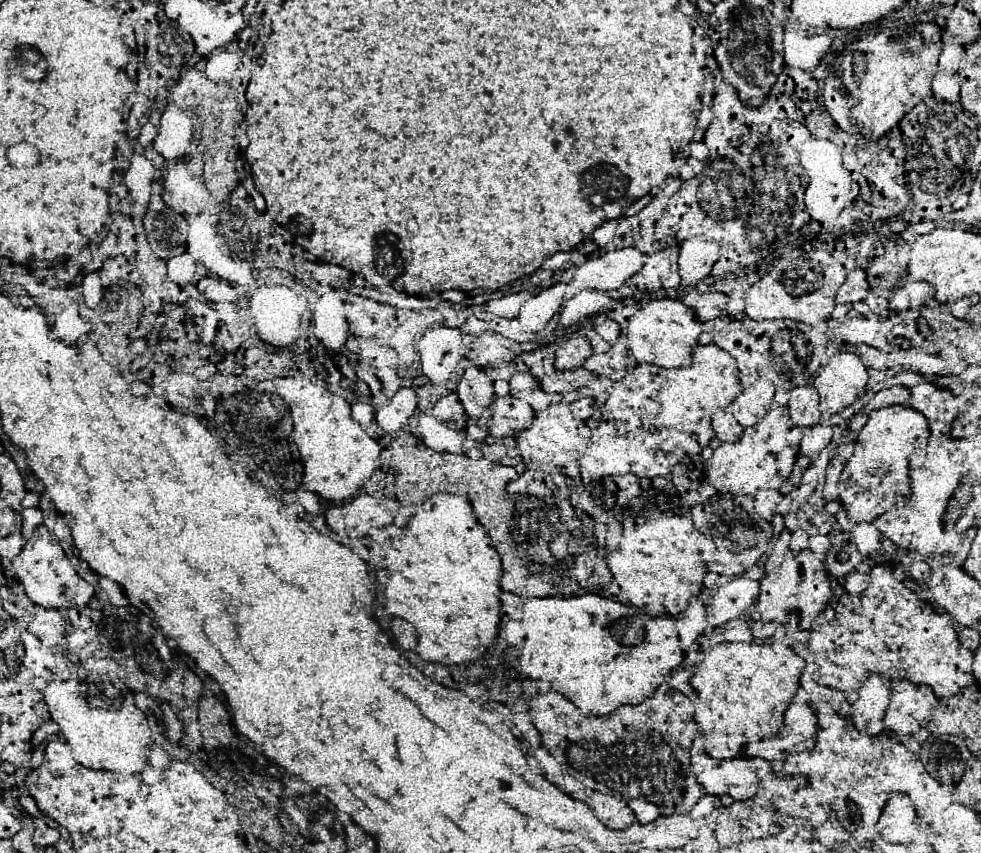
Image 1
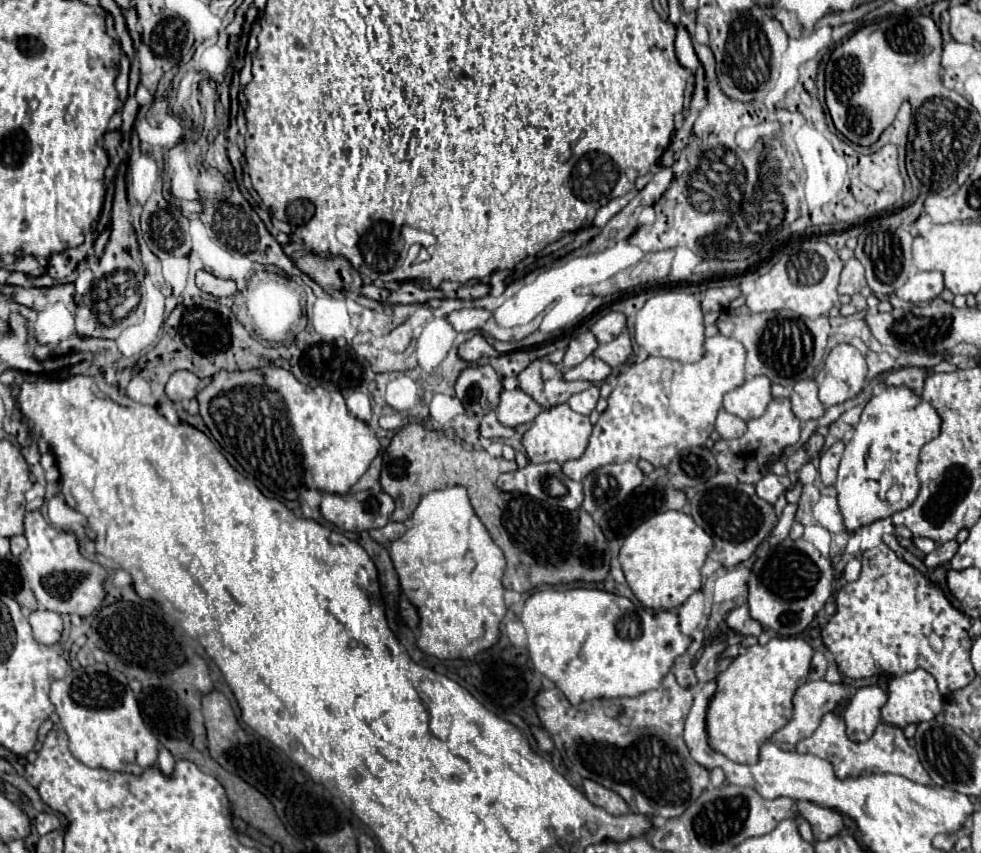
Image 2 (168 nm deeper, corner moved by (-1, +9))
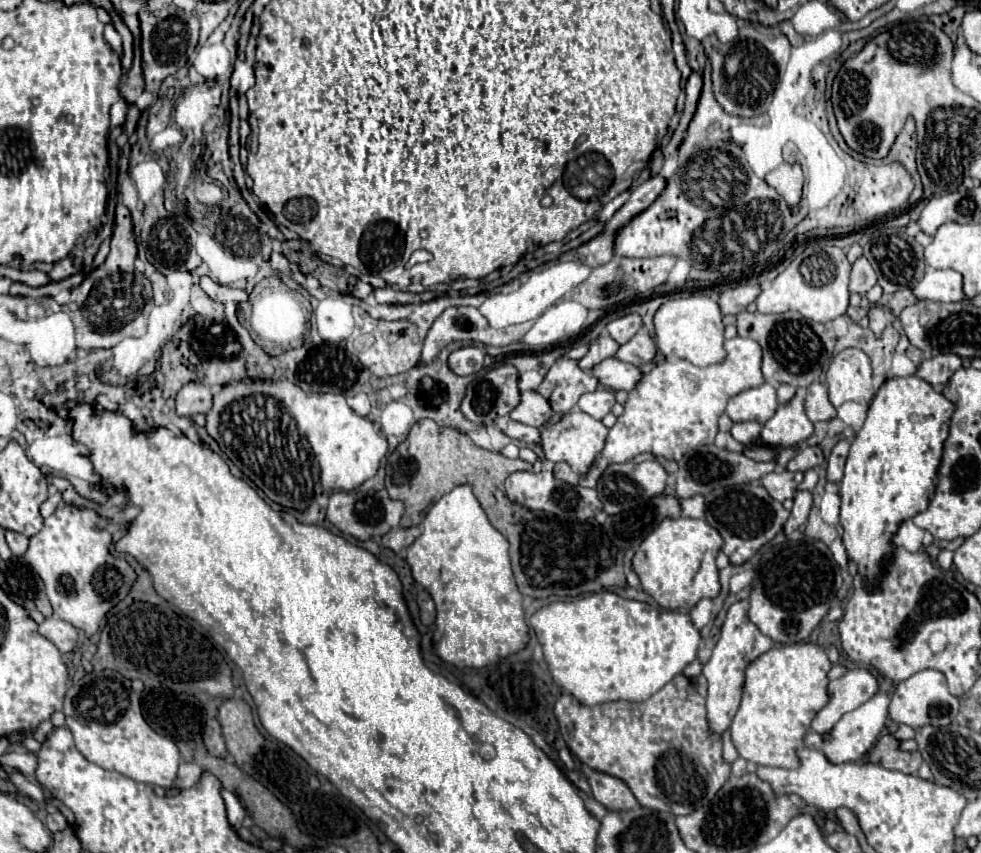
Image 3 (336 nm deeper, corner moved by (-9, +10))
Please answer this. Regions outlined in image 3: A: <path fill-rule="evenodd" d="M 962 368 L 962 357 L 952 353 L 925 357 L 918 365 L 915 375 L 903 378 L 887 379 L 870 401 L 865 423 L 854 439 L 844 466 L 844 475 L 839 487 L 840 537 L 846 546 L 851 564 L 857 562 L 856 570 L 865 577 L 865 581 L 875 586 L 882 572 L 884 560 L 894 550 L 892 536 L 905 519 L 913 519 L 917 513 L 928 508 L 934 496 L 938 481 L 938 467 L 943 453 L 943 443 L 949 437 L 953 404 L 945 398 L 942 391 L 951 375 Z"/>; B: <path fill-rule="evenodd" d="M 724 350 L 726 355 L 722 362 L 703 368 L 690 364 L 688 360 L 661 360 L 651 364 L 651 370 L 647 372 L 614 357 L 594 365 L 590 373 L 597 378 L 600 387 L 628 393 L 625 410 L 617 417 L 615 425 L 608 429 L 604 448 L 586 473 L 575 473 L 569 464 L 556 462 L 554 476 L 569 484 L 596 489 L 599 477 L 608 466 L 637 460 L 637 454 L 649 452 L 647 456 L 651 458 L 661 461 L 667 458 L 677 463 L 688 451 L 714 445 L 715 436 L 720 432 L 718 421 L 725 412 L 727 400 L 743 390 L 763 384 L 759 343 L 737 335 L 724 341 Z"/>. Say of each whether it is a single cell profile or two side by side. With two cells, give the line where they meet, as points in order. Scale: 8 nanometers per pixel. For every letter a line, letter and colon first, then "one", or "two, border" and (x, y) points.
A: two, border (915, 375), (928, 383), (941, 393)
B: two, border (643, 370), (640, 377), (627, 392)

